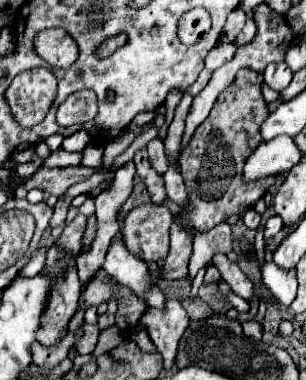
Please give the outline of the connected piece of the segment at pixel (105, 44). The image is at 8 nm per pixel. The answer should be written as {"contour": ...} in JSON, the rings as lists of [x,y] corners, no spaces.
{"contour":[[[118,33],[116,37],[106,37],[106,39],[96,47],[96,55],[98,55],[100,59],[104,59],[104,57],[112,55],[120,45],[124,45],[124,41],[126,41],[124,33]]]}

